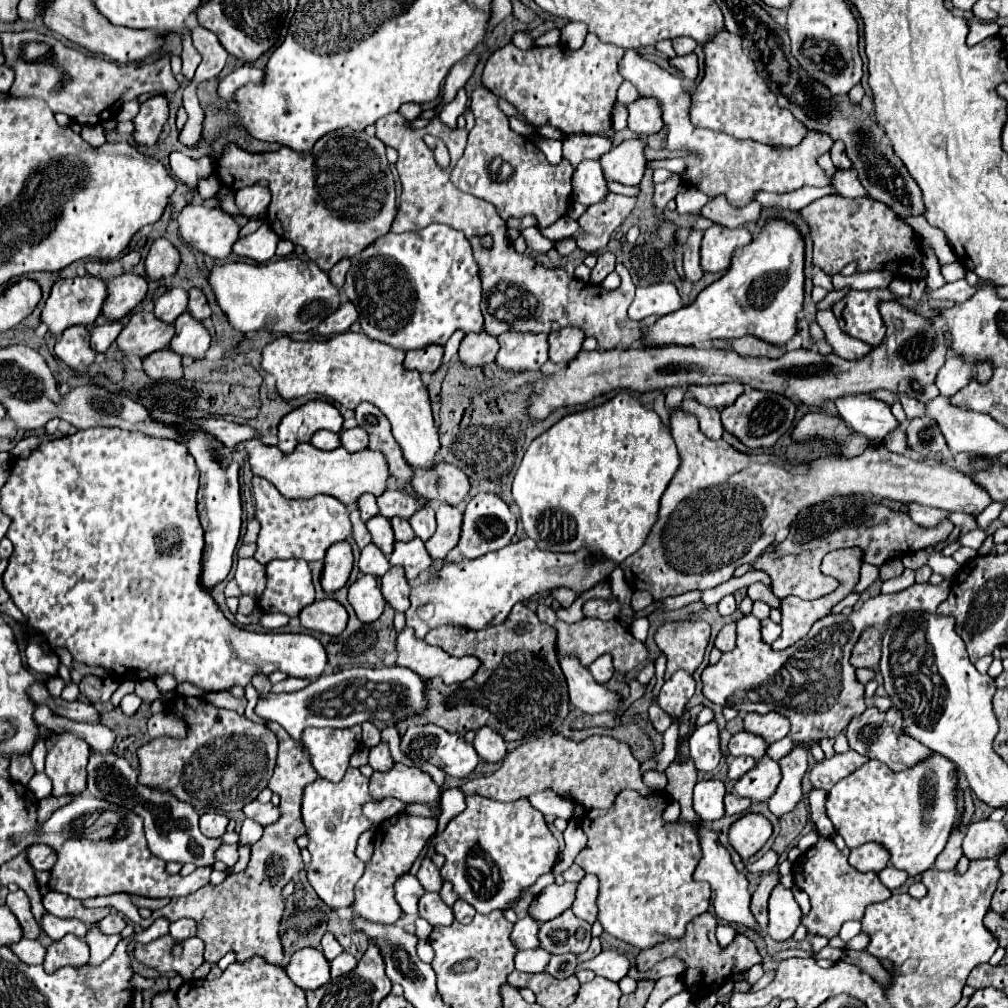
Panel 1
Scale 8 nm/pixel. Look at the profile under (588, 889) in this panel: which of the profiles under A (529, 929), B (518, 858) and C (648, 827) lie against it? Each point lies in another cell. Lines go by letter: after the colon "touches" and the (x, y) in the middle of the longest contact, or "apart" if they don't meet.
A: apart
B: apart
C: touches (599, 891)

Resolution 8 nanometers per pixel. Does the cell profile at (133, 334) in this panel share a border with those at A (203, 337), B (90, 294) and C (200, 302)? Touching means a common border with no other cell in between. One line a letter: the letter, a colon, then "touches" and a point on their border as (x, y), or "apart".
A: touches (173, 335)
B: apart
C: apart

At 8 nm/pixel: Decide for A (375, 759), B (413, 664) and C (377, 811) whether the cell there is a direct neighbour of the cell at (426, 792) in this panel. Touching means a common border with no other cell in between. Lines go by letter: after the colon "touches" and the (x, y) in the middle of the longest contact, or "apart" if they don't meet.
A: touches (385, 771)
B: apart
C: touches (393, 798)

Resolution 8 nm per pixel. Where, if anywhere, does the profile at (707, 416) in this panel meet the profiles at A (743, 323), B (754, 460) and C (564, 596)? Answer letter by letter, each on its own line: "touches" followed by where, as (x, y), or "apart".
A: apart
B: touches (699, 425)
C: apart

